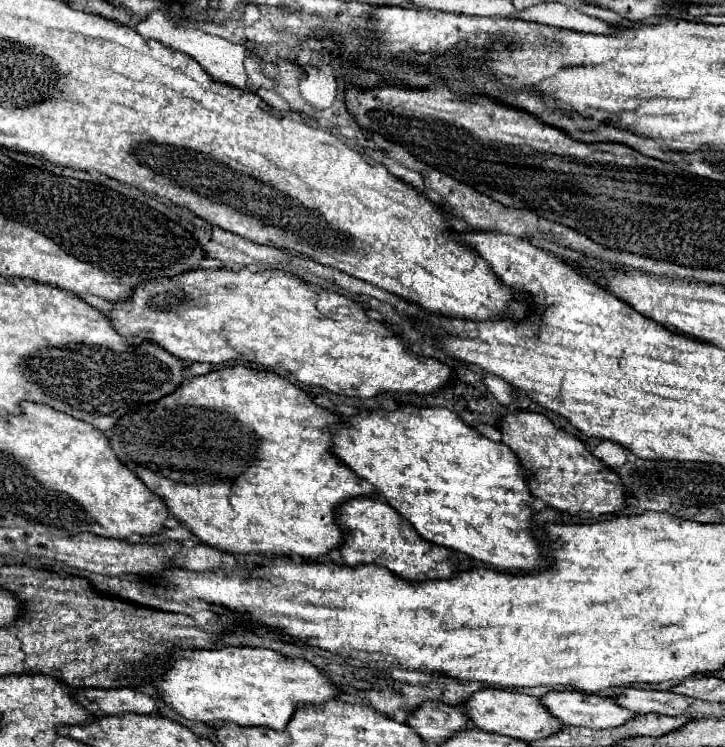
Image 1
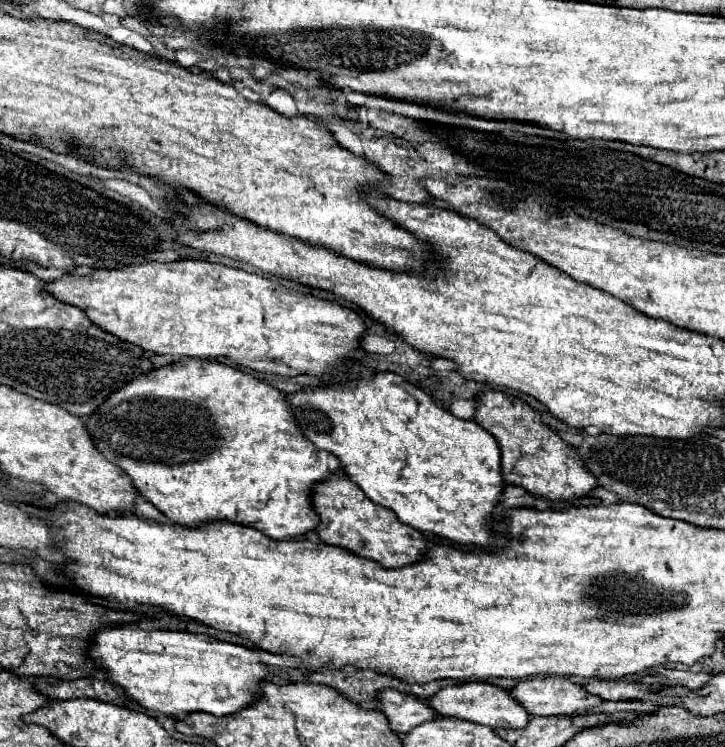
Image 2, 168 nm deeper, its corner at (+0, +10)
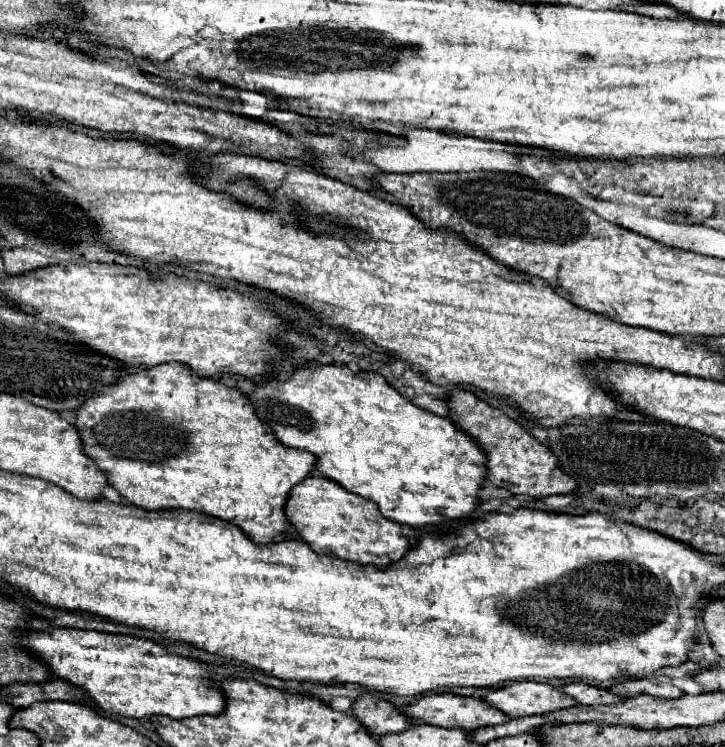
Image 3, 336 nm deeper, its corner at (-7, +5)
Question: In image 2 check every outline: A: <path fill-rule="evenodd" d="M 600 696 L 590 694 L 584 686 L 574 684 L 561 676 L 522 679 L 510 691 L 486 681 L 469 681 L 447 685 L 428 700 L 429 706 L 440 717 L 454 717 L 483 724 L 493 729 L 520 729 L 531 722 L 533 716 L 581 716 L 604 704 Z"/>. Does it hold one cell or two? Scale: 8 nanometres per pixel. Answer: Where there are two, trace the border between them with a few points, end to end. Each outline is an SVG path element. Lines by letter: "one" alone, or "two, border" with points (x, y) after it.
A: two, border (510, 691), (510, 694), (532, 716)

